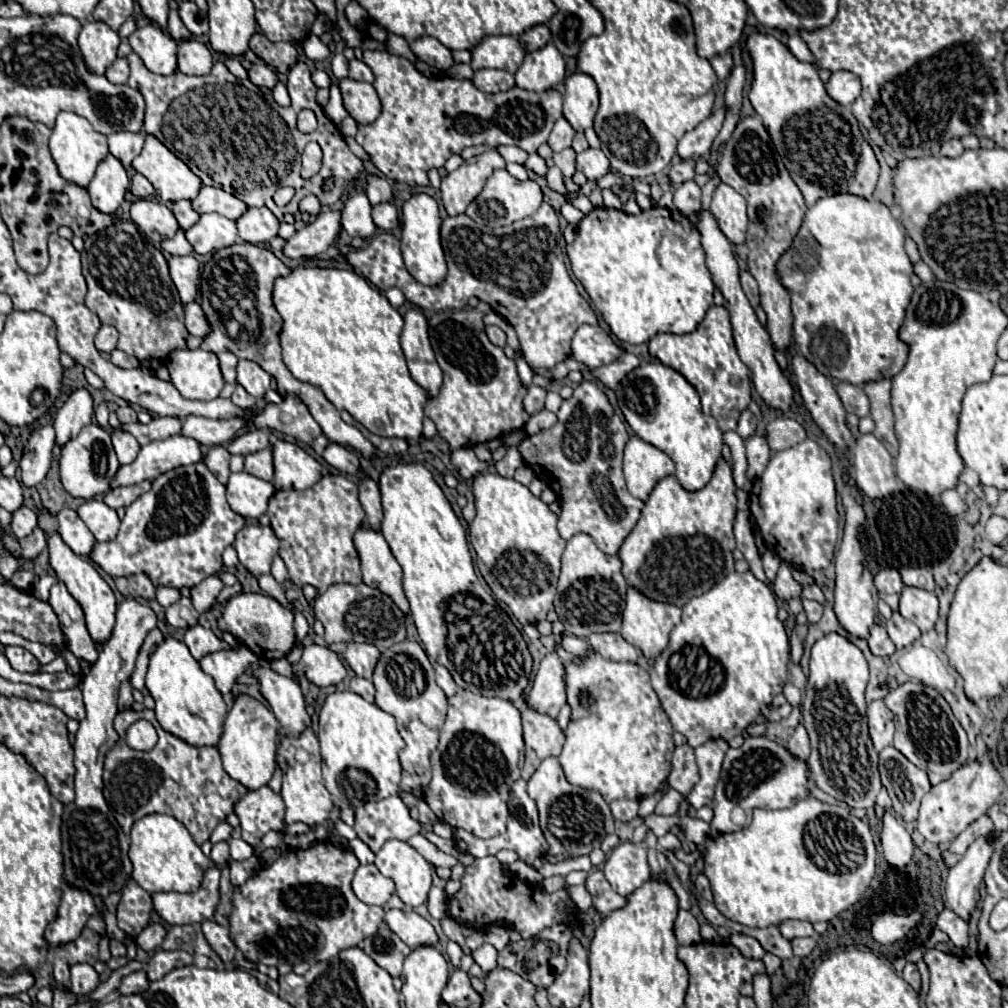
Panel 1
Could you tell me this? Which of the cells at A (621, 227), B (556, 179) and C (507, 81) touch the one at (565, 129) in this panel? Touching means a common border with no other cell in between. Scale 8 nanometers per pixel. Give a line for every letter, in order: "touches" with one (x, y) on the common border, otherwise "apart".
A: apart
B: apart
C: apart

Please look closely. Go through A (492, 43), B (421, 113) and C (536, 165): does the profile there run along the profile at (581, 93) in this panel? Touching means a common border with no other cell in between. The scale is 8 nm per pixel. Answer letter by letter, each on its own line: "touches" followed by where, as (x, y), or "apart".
A: apart
B: touches (562, 105)
C: apart

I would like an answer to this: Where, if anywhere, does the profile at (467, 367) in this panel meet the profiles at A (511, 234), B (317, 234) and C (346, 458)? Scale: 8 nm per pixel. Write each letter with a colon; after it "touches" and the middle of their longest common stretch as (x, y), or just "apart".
A: touches (448, 309)
B: apart
C: apart

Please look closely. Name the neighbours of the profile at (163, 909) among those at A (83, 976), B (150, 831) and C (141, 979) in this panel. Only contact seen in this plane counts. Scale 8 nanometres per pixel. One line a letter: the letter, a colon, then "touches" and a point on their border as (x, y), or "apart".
A: apart
B: touches (184, 892)
C: apart

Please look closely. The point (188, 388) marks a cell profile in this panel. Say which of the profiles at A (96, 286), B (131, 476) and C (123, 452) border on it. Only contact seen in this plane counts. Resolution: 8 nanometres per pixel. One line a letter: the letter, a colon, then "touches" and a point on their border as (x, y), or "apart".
A: touches (172, 352)
B: apart
C: apart

